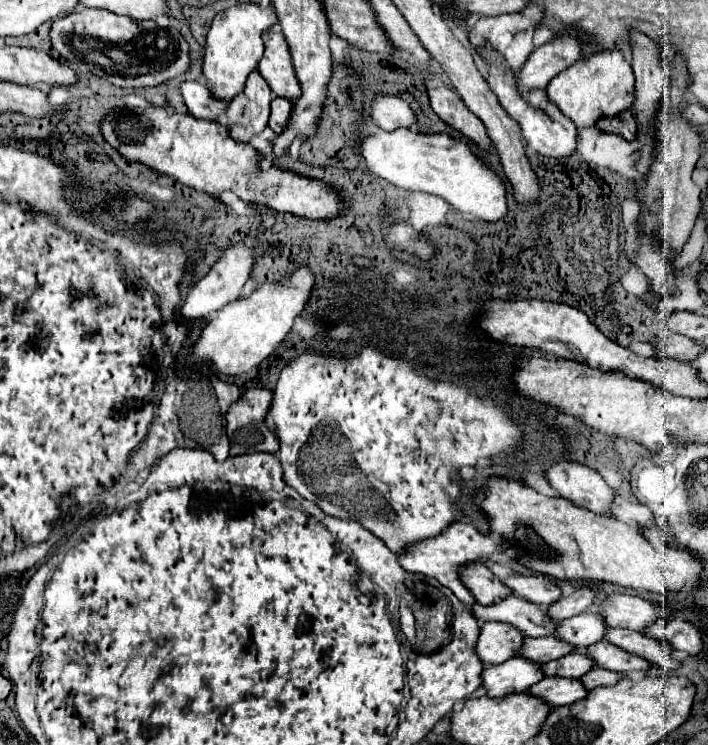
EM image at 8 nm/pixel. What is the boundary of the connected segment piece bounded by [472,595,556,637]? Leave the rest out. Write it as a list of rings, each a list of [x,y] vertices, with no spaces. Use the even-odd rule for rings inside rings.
[[[508,595],[498,603],[486,605],[486,607],[476,603],[472,607],[472,615],[478,621],[502,621],[502,623],[514,625],[522,635],[528,635],[528,637],[552,635],[556,625],[546,617],[546,613],[538,605],[524,601],[516,595]]]

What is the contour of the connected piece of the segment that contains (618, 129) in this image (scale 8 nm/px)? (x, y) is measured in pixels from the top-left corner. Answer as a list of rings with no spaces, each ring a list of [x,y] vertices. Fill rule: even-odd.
[[[624,111],[618,117],[602,119],[602,121],[596,123],[596,127],[600,131],[604,131],[604,133],[618,133],[626,141],[634,141],[636,139],[636,121],[634,121],[634,117],[632,117],[630,111]]]

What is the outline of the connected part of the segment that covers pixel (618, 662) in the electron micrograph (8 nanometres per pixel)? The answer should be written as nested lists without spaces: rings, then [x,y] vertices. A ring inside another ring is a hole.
[[[598,641],[594,645],[590,645],[586,649],[586,655],[590,655],[590,659],[602,667],[602,669],[610,669],[616,673],[626,673],[626,671],[646,671],[650,667],[648,661],[642,661],[636,655],[630,655],[626,651],[622,651],[620,647],[608,643],[608,641]]]

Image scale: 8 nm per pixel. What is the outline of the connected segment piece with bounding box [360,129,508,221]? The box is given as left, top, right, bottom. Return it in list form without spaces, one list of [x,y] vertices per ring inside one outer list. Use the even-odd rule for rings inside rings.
[[[396,129],[392,133],[380,131],[360,141],[360,155],[370,173],[396,187],[422,191],[442,197],[460,211],[472,213],[484,221],[498,221],[506,215],[506,185],[486,167],[460,139],[448,135],[426,135],[412,129]]]

